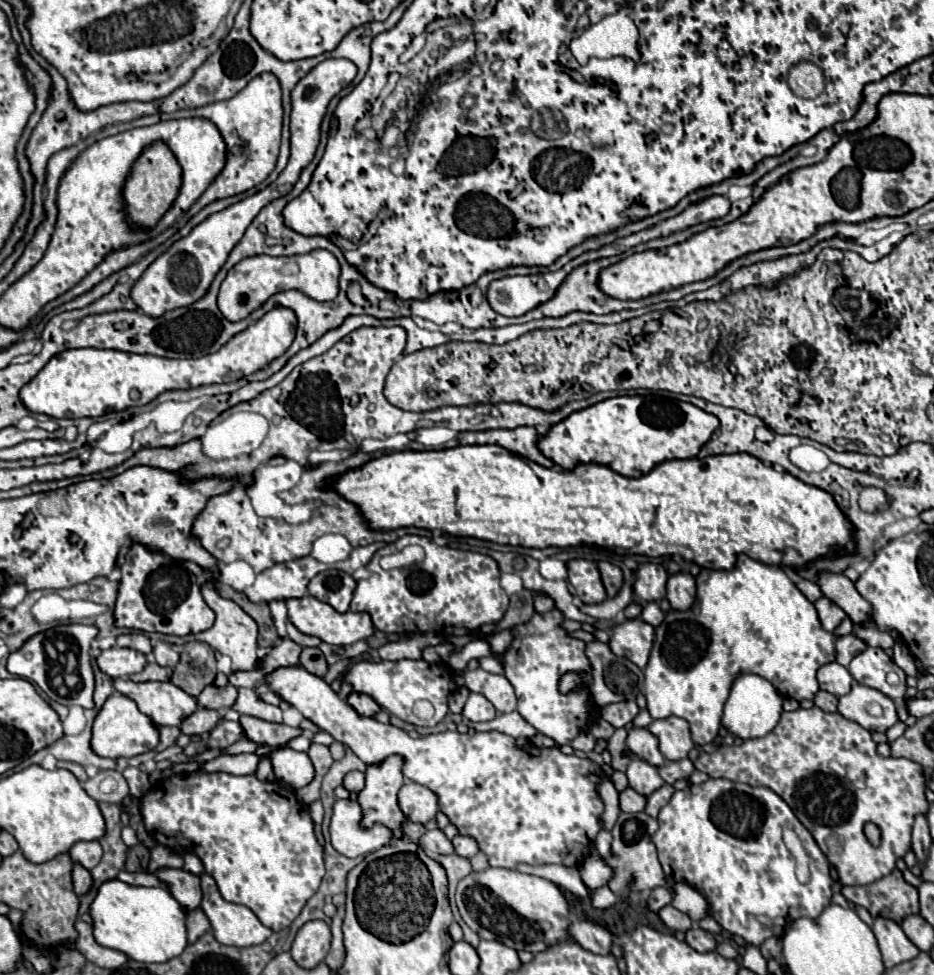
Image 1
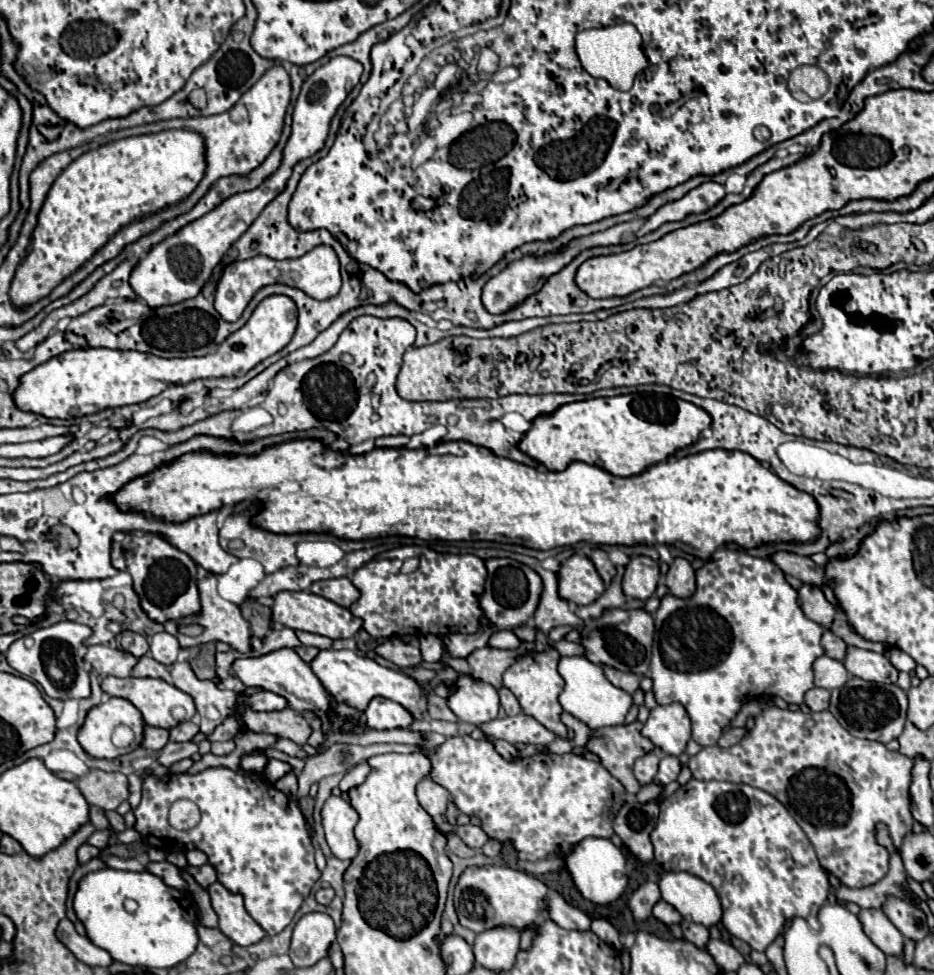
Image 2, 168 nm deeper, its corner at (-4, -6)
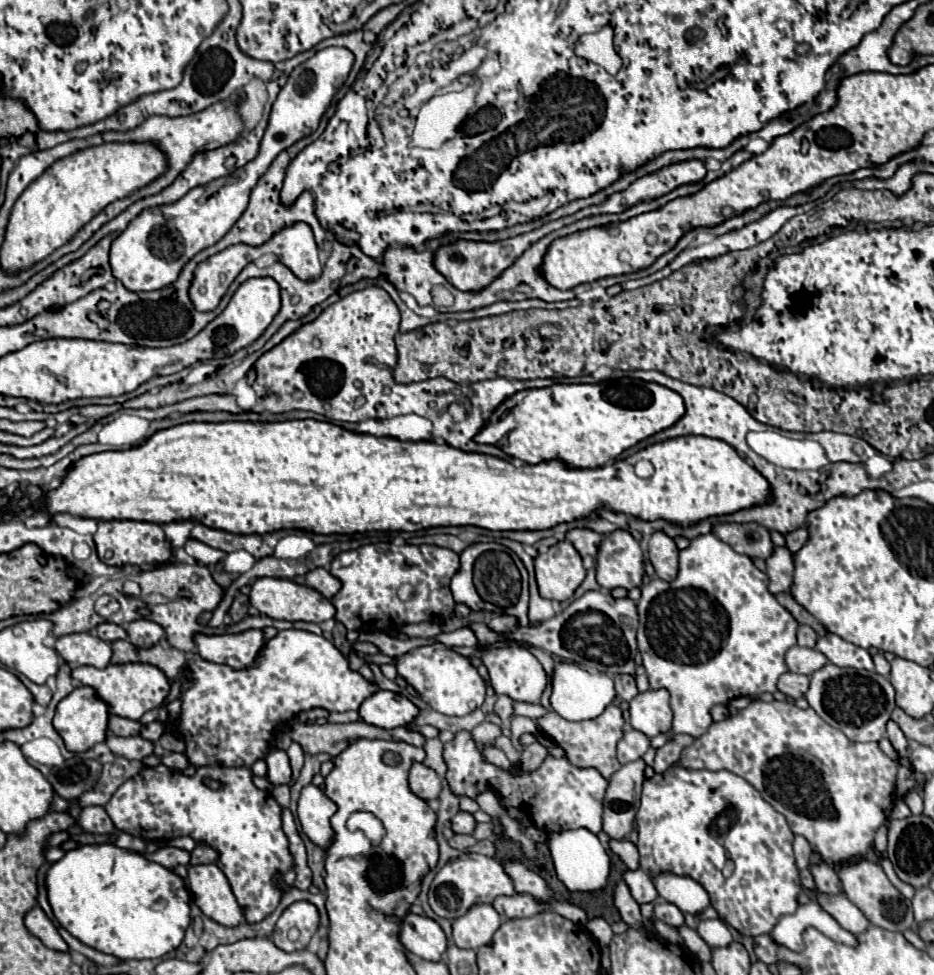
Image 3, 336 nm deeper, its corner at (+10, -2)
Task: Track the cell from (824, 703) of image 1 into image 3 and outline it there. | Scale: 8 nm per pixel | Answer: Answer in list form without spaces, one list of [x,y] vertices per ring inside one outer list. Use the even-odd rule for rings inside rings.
[[[784,673],[778,679],[778,689],[790,697],[790,699],[800,699],[806,695],[810,687],[810,679],[806,675],[798,675],[798,673]]]

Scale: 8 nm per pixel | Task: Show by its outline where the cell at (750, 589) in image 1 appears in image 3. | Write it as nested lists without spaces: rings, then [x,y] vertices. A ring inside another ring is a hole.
[[[700,535],[690,541],[688,549],[680,551],[680,571],[672,583],[652,579],[642,587],[638,601],[638,649],[650,687],[670,693],[670,707],[674,711],[672,731],[676,735],[704,735],[712,725],[710,709],[714,705],[730,703],[730,699],[740,695],[748,697],[778,691],[778,677],[788,671],[784,655],[796,643],[798,621],[768,591],[768,583],[768,575],[762,573],[750,557],[736,553],[716,535]]]

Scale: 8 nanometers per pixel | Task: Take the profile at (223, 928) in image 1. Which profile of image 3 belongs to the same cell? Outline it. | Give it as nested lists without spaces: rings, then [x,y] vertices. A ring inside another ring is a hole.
[[[190,865],[188,867],[188,887],[194,903],[202,909],[206,917],[224,925],[236,927],[244,921],[242,909],[230,889],[226,875],[214,865]]]

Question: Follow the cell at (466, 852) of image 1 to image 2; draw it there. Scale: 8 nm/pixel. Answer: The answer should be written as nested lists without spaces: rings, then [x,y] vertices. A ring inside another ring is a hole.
[[[460,825],[456,829],[456,833],[472,849],[482,849],[482,845],[488,841],[488,835],[480,827],[476,827],[476,825]]]

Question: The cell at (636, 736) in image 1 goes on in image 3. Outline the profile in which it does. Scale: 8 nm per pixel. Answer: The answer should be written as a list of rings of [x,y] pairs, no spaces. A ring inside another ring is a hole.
[[[610,705],[600,717],[590,721],[578,721],[578,723],[566,721],[556,713],[546,713],[546,717],[538,719],[538,725],[550,739],[554,739],[566,751],[566,757],[576,767],[596,767],[606,779],[610,779],[614,771],[618,771],[620,763],[616,759],[616,745],[624,735],[624,717],[620,707]]]

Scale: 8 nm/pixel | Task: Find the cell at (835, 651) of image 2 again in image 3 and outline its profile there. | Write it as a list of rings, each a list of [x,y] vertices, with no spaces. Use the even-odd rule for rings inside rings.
[[[808,625],[798,627],[798,645],[814,647],[816,641],[818,641],[818,635],[816,635],[816,631],[812,627],[808,627]]]

